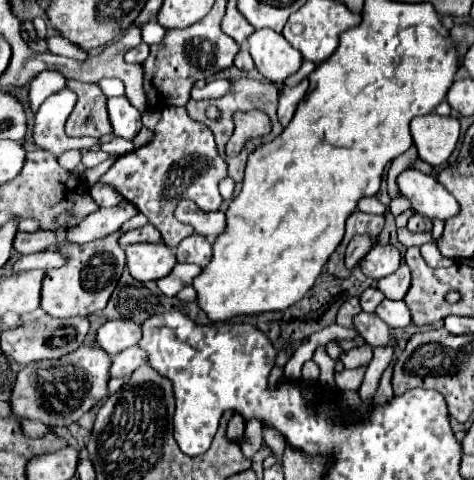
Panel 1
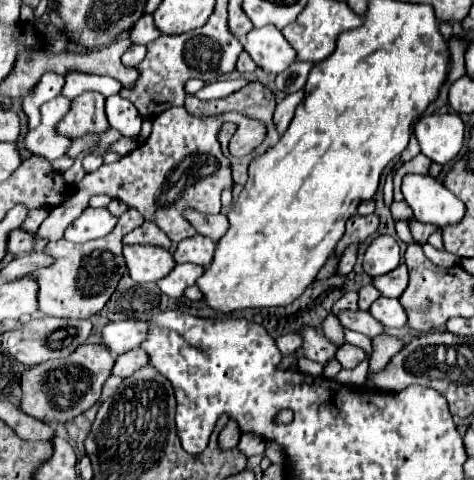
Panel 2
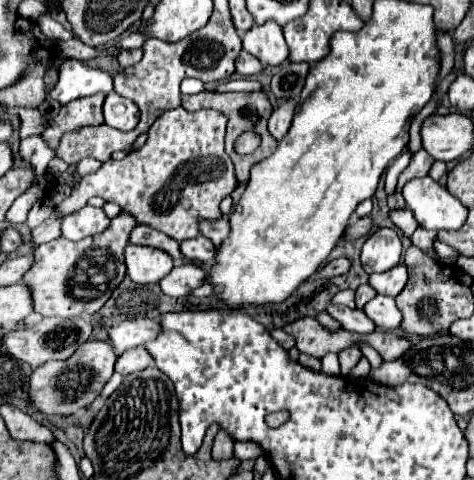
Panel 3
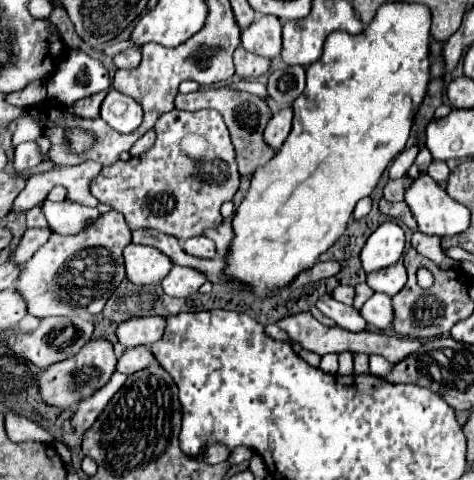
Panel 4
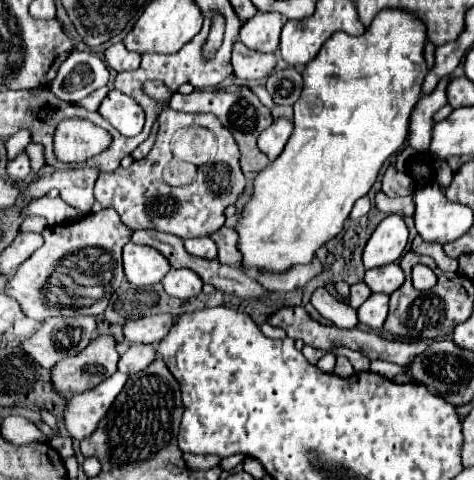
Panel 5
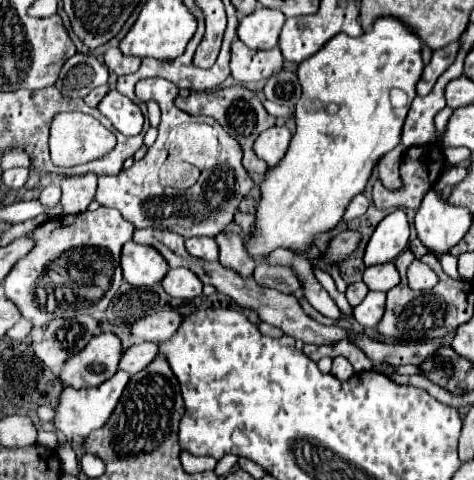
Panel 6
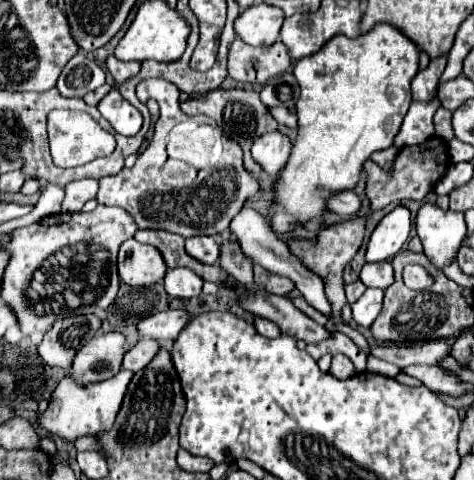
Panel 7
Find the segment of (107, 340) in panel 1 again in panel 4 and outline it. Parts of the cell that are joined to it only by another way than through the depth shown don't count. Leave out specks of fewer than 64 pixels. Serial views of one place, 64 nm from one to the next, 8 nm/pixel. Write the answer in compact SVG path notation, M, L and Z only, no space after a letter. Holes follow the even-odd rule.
M160 316L130 318L116 328L116 336L124 348L134 348L140 344L150 346L162 338L164 328L166 328L166 320Z

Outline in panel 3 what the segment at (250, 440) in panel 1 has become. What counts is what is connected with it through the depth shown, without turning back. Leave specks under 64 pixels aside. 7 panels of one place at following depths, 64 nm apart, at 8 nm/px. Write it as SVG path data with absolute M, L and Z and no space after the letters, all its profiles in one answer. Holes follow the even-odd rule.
M236 442L236 458L238 460L248 460L248 458L258 458L262 456L262 448L252 442Z

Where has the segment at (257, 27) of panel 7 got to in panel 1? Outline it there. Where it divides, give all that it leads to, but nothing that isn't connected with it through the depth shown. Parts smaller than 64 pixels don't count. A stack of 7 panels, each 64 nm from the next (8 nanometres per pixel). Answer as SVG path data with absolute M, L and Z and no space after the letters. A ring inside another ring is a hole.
M256 30L248 38L248 50L254 58L258 72L270 82L282 86L292 72L300 70L302 54L274 30Z

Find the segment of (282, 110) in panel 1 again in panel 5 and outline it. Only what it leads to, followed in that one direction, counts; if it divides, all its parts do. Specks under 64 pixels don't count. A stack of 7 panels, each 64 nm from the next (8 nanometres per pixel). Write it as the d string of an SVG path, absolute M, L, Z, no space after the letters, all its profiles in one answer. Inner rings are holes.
M278 118L260 134L258 146L270 160L274 160L284 150L290 134L292 134L292 122L286 118Z

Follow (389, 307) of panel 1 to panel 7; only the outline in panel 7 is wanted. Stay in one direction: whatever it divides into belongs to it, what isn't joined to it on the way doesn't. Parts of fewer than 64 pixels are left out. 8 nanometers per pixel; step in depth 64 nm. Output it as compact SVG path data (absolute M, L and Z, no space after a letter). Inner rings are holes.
M368 288L364 296L352 304L352 318L356 320L358 326L364 326L364 328L372 326L372 322L382 310L382 298L384 298L382 290Z

